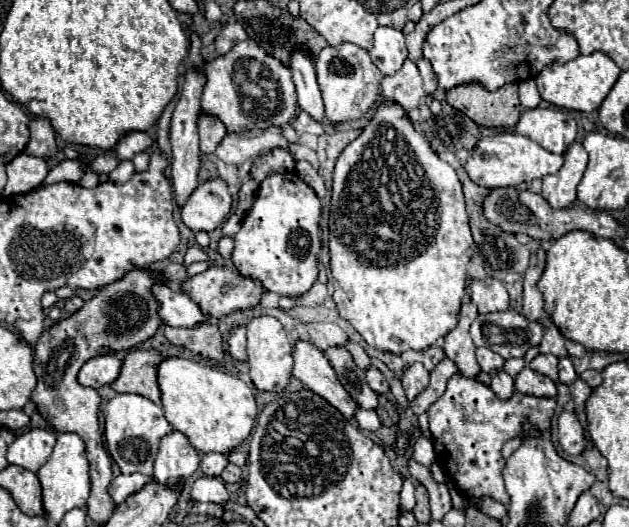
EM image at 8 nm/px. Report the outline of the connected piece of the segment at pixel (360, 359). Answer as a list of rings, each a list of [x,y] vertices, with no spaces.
[[[347,340],[347,342],[343,344],[343,348],[353,356],[355,364],[357,364],[361,370],[367,370],[367,368],[369,368],[369,356],[367,356],[367,352],[365,352],[357,342]]]

